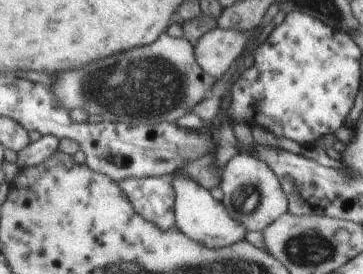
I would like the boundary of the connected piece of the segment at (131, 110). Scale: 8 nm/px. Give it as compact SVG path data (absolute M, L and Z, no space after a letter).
M165 32L153 44L113 54L107 60L97 60L77 70L42 73L52 79L49 90L69 111L82 109L89 115L99 115L102 121L174 123L209 96L217 82L203 72L194 52L195 45L187 38L169 36Z

